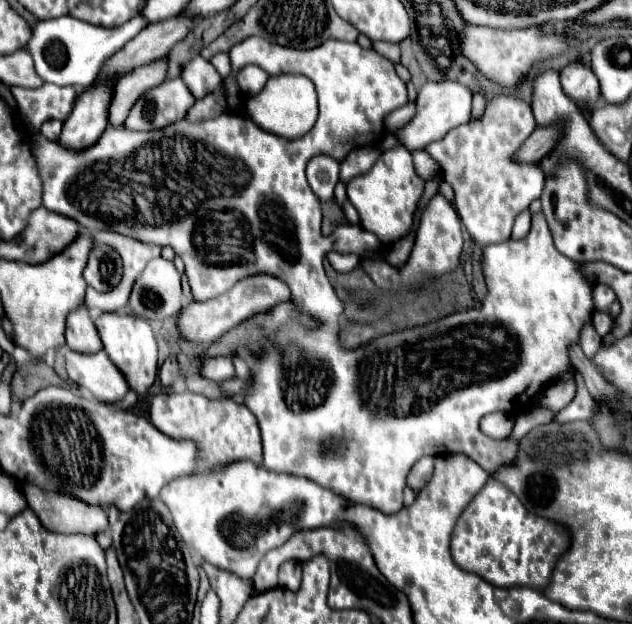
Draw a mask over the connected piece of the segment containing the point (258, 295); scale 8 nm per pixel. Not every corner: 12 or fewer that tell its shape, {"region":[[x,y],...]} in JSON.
{"region":[[249,276],[175,316],[187,342],[213,344],[291,298],[275,276]]}

